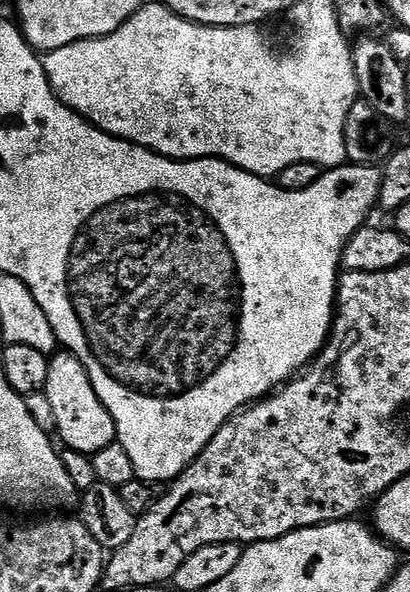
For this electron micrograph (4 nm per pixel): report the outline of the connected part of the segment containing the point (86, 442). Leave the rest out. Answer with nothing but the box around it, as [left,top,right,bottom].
[44,350,117,454]

